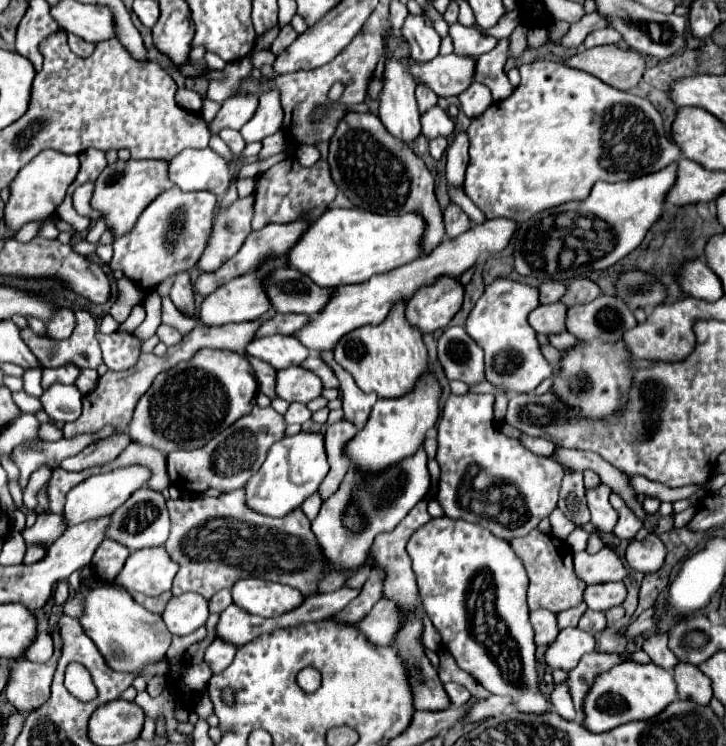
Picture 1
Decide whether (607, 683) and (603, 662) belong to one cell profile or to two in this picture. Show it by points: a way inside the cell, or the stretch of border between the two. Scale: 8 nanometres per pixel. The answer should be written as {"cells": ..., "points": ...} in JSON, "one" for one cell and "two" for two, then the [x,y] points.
{"cells":"two","points":[[586,727],[583,703],[587,693],[589,693],[589,689],[591,689],[599,675],[624,661]]}

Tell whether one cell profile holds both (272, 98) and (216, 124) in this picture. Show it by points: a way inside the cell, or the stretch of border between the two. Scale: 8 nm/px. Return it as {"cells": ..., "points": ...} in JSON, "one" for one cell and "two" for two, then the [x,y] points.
{"cells":"two","points":[[240,130],[255,115],[260,101],[260,94]]}

